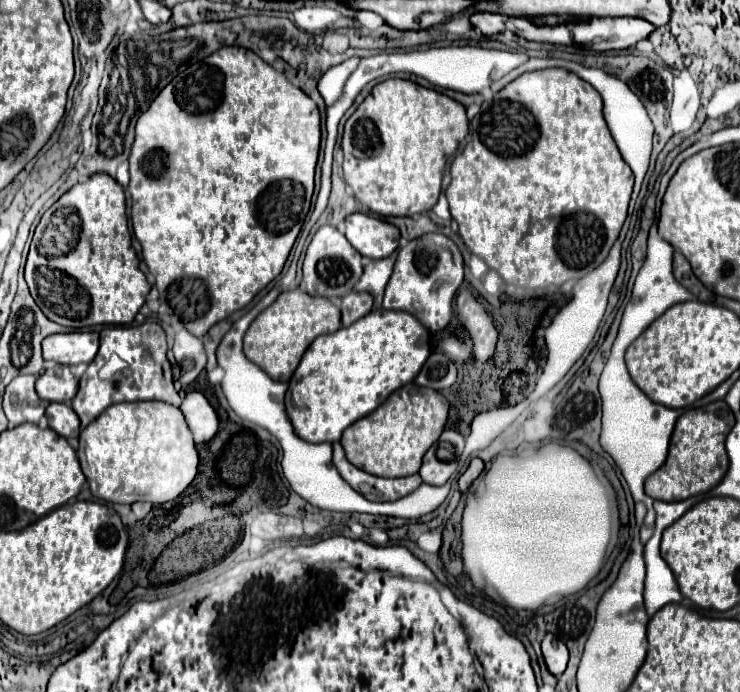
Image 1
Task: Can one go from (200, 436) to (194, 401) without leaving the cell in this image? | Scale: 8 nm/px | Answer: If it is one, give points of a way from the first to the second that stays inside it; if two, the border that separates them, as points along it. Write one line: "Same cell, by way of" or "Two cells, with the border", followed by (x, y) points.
Same cell, by way of (197, 419)

